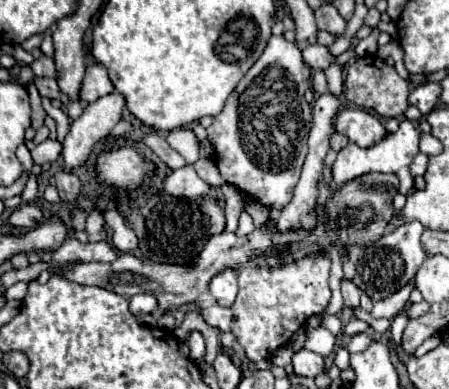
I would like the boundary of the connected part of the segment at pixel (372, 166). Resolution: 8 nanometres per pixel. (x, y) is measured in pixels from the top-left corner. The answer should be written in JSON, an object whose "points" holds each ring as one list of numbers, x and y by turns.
{"points":[[402,119,400,127,396,133,390,133,386,135,384,139,380,139,378,143,374,143,372,147,358,147,356,143,348,143,336,157,334,161,334,167,332,167,332,173,334,173,334,183,338,187,342,187,344,183,352,181,352,179,358,179,366,173,372,173,372,171,378,171,378,173,396,173,398,179,400,179,400,191,402,193,408,193,410,187,414,187,414,179,410,177,410,163,412,159,416,157,418,153,418,141,420,141,420,127,418,127,418,121,410,121,410,119]]}

